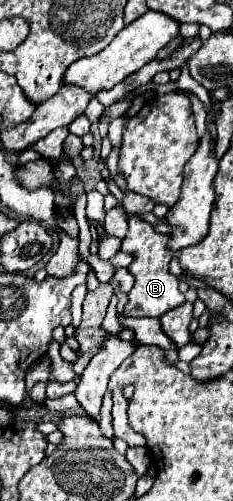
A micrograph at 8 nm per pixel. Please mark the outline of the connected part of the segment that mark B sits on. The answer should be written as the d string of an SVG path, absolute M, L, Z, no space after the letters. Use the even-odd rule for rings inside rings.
M133 214L129 218L129 230L127 230L127 236L123 238L121 252L133 256L133 262L129 264L127 270L135 276L135 286L129 292L129 302L125 304L125 310L123 310L125 316L137 316L137 318L153 316L153 318L159 318L167 310L185 302L183 292L179 292L179 278L169 272L169 262L171 262L171 256L173 256L171 248L167 246L169 240L171 240L169 234L155 232L155 228L149 222L145 222L141 216Z

